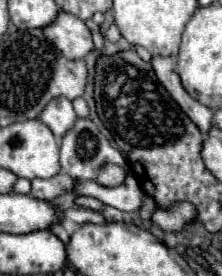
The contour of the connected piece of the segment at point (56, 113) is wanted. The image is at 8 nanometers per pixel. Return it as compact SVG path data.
M60 96L56 100L50 100L44 106L44 112L40 114L40 120L54 132L56 138L62 138L62 134L68 128L72 128L74 120L76 120L76 114L72 110L72 102L64 96Z

